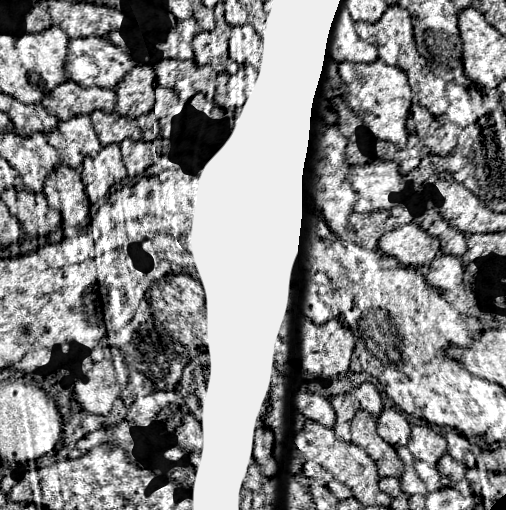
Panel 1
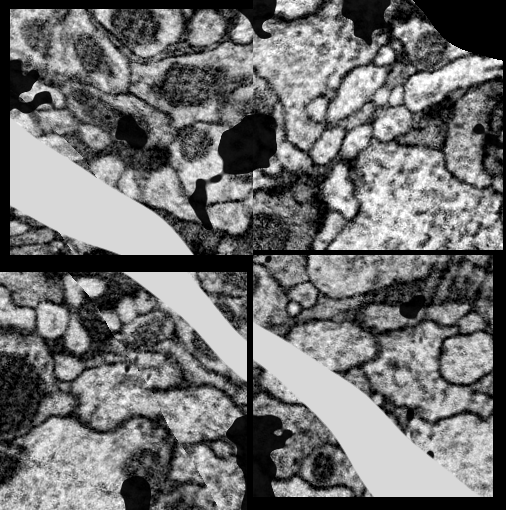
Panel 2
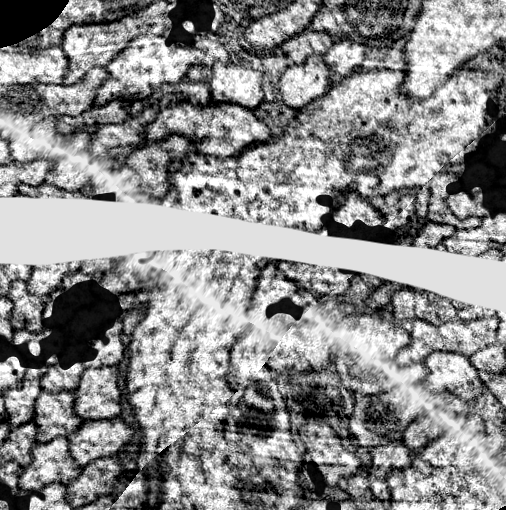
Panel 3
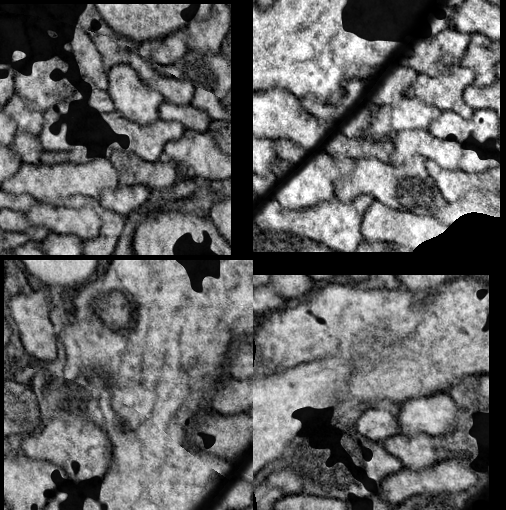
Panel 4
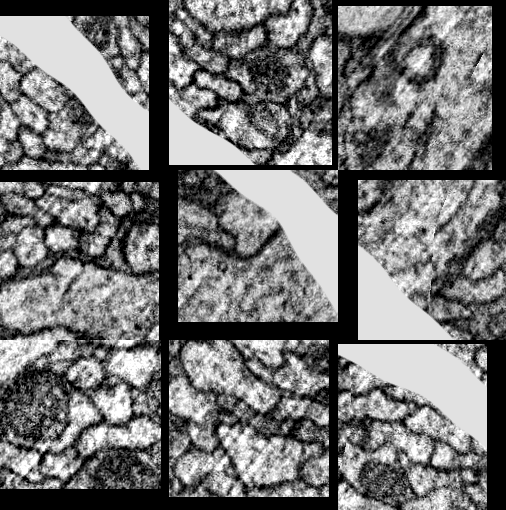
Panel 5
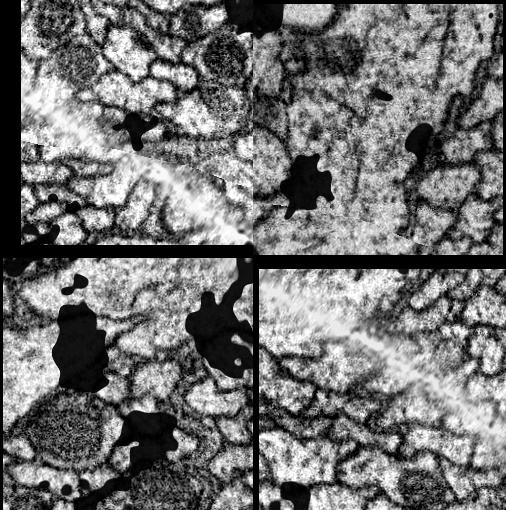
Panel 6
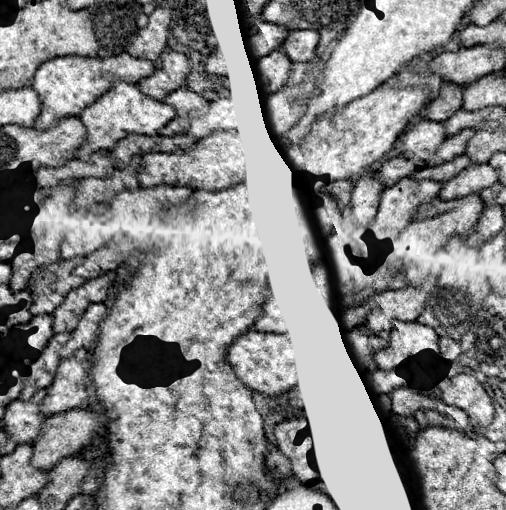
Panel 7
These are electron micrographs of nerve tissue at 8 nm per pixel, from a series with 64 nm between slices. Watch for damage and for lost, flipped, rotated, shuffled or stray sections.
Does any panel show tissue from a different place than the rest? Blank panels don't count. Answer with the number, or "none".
2

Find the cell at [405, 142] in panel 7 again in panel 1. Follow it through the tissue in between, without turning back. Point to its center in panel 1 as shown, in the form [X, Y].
[425, 443]

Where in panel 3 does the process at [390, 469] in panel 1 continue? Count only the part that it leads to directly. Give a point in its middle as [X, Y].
[463, 204]

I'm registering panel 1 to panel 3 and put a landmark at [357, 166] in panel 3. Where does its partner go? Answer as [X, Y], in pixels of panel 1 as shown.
[367, 329]

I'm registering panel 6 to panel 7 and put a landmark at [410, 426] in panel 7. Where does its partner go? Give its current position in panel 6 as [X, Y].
[177, 21]

